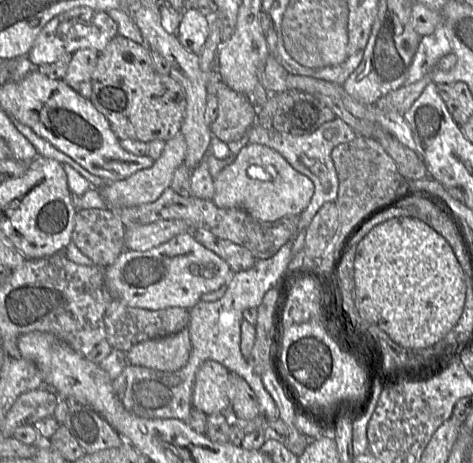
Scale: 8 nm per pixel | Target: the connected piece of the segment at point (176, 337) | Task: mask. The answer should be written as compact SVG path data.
M188 328L178 333L143 341L125 353L127 364L173 372L183 368L192 349Z

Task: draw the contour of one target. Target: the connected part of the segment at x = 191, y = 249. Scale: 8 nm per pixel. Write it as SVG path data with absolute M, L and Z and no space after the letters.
M191 230L147 251L124 250L111 265L104 268L105 285L111 299L148 310L169 307L190 310L202 295L227 285L231 275L228 264L198 243Z

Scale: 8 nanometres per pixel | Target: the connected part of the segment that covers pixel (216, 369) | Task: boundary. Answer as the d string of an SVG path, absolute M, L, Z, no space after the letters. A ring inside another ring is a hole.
M207 360L203 362L196 374L192 405L207 416L214 413L226 413L233 401L233 386L230 372L222 364Z

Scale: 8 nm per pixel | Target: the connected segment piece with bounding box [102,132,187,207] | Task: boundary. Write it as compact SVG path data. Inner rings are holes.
M180 132L166 142L161 156L151 167L139 170L123 180L107 183L106 187L102 189L107 205L114 207L132 207L157 200L164 190L170 187L173 174L177 167L183 164L186 152L187 143Z

